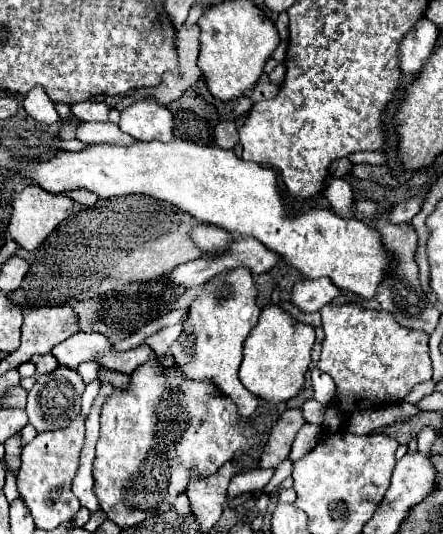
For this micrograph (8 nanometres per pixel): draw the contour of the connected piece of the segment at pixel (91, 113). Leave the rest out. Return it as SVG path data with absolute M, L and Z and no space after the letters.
M75 103L71 105L71 111L75 115L75 119L79 121L107 121L107 113L109 113L109 105L107 103Z

